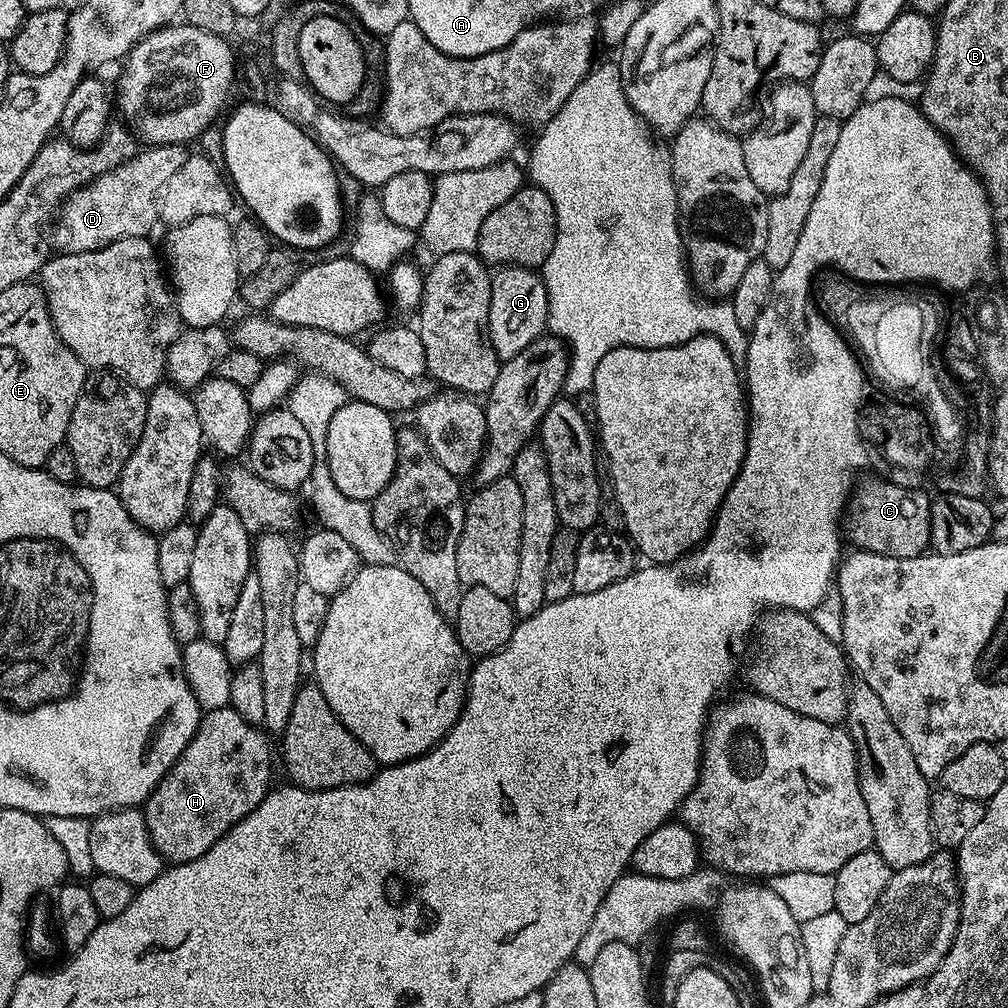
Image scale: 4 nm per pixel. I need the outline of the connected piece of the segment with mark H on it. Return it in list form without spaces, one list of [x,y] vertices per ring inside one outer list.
[[[230,706],[204,712],[194,738],[182,750],[174,766],[158,782],[158,786],[148,795],[142,805],[150,838],[165,861],[185,864],[194,858],[202,858],[218,838],[222,838],[246,814],[253,812],[262,798],[273,787],[272,781],[272,741],[268,732],[257,725],[246,722],[242,714]]]

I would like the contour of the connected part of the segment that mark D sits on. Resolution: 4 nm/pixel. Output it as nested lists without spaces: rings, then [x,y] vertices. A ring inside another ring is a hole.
[[[182,144],[148,146],[137,151],[134,158],[77,188],[58,212],[62,224],[56,232],[62,247],[59,249],[67,255],[96,252],[122,237],[147,237],[160,220],[159,195],[187,157],[187,147]]]

